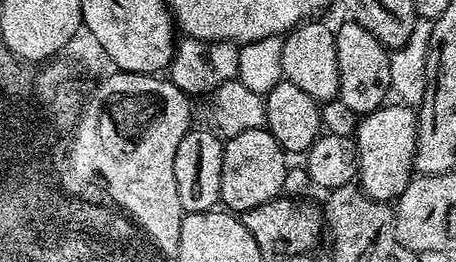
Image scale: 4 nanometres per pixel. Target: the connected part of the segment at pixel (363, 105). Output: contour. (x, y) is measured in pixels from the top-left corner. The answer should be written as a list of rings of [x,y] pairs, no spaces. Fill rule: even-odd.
[[[346,20],[342,27],[334,30],[336,40],[336,64],[340,68],[340,88],[338,97],[352,112],[360,116],[370,114],[373,110],[379,110],[387,105],[391,97],[390,81],[392,80],[392,68],[390,67],[391,51],[368,32],[360,24]]]

